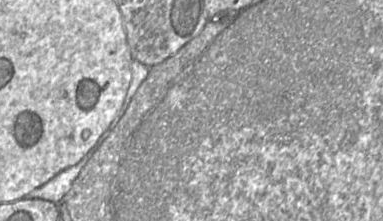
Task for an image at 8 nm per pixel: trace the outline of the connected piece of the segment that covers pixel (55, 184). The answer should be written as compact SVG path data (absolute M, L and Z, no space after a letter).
M104 132L99 137L95 145L82 157L82 159L77 164L62 170L49 181L32 190L23 199L43 199L53 203L58 203L71 189L71 186L83 168L84 163L87 162L87 160L101 145L100 140L104 138L107 133L108 132Z

